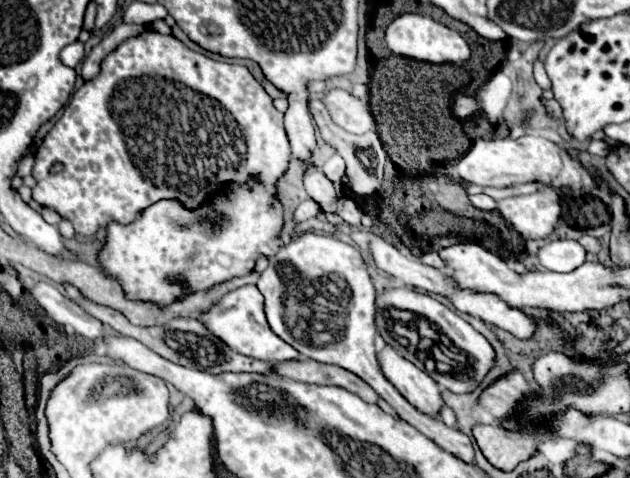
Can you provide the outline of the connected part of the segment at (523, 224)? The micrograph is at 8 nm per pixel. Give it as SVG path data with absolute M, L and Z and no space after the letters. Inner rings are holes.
M552 188L530 196L512 196L498 202L498 210L522 238L548 238L560 218L558 194Z

